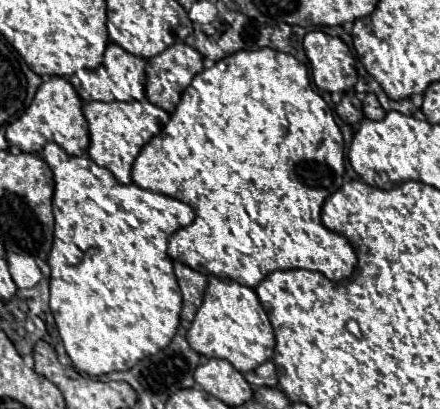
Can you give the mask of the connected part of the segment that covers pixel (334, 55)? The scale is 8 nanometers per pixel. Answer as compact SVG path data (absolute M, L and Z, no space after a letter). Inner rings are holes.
M315 30L305 36L303 48L311 62L313 82L321 92L347 92L355 86L355 58L341 38Z

